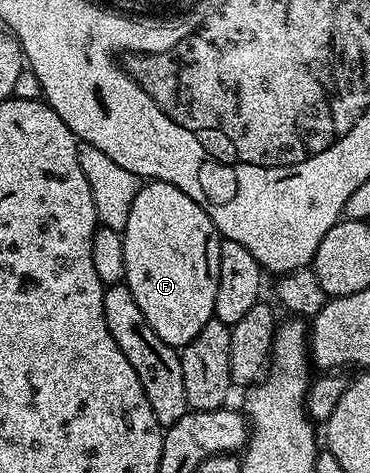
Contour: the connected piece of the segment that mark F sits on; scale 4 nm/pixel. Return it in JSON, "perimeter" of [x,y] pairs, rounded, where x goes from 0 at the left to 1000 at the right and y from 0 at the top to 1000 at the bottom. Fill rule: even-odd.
{"perimeter":[[[438,381],[392,385],[373,395],[365,427],[354,436],[343,461],[343,478],[332,484],[332,545],[338,548],[332,596],[349,607],[354,622],[365,622],[365,641],[376,645],[376,655],[386,655],[386,672],[397,672],[397,681],[408,681],[408,698],[419,698],[419,706],[430,706],[430,715],[441,715],[441,723],[451,723],[465,736],[486,740],[503,727],[514,727],[538,706],[538,698],[549,698],[549,689],[559,689],[559,681],[578,674],[581,613],[592,613],[592,537],[597,535],[600,505],[597,493],[570,469],[570,461],[559,461],[551,444],[527,427],[516,427],[516,419],[505,419],[505,410],[495,410],[495,402]]]}

